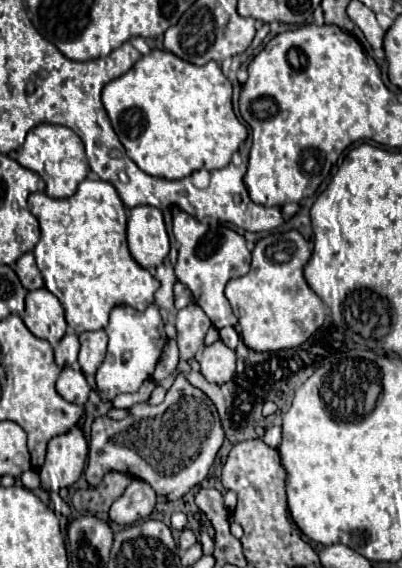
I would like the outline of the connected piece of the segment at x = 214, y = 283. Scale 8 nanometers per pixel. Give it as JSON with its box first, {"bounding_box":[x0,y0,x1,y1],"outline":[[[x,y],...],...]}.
{"bounding_box":[174,210,250,330],"outline":[[[184,210],[174,212],[174,236],[180,242],[178,262],[174,266],[176,278],[190,288],[196,304],[206,312],[206,316],[218,330],[224,326],[236,326],[238,320],[232,314],[230,302],[224,296],[224,286],[228,280],[244,276],[250,268],[250,250],[246,248],[244,236],[236,230],[230,230],[228,226],[210,228]]]}

